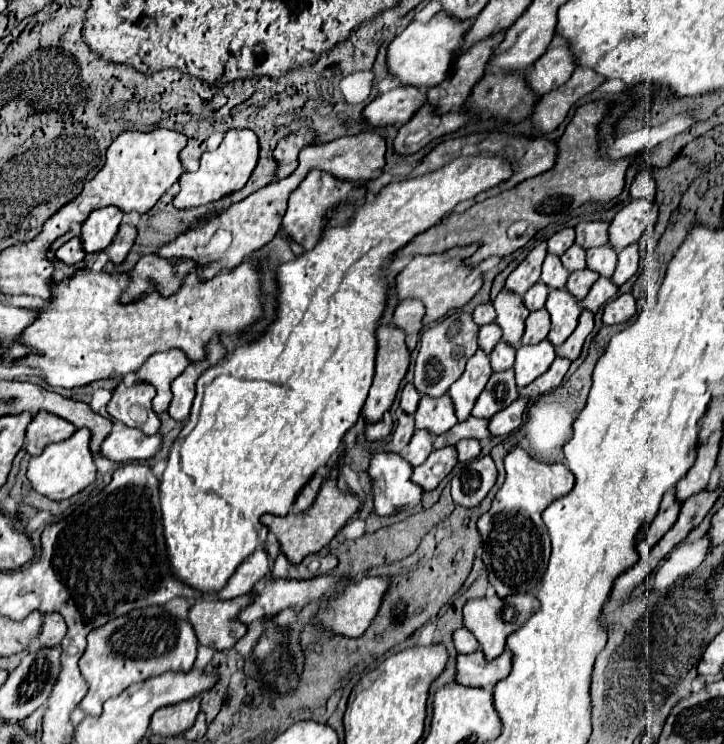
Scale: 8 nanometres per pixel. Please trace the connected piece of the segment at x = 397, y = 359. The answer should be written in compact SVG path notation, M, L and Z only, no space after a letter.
M387 324L387 326L379 326L377 328L377 362L375 362L375 378L373 378L373 386L369 390L369 398L365 402L365 408L363 408L363 416L369 420L369 422L377 422L377 418L383 416L383 412L387 412L397 396L397 390L399 390L399 384L401 380L405 378L407 374L407 368L409 368L409 356L411 352L407 350L405 346L405 332L399 330L397 326L393 324Z

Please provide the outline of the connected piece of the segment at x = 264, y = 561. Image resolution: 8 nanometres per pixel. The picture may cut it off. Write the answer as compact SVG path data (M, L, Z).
M257 548L251 556L247 556L247 560L241 562L241 566L231 576L231 582L227 582L227 586L219 590L219 594L213 594L213 598L231 600L249 594L253 586L267 576L267 572L269 572L269 556L263 548Z

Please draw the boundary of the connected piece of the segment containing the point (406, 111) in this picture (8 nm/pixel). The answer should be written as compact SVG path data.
M403 86L377 96L365 110L363 116L373 126L387 126L387 124L405 124L411 120L411 116L427 102L425 92L421 92L415 86Z

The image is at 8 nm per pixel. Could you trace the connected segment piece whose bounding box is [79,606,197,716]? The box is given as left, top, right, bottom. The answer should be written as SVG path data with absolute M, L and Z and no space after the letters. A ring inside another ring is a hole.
M147 606L119 616L87 636L85 654L79 660L89 692L79 704L89 716L103 712L103 702L119 696L133 682L143 682L167 670L189 672L197 654L197 636L187 620L173 616L165 606Z

